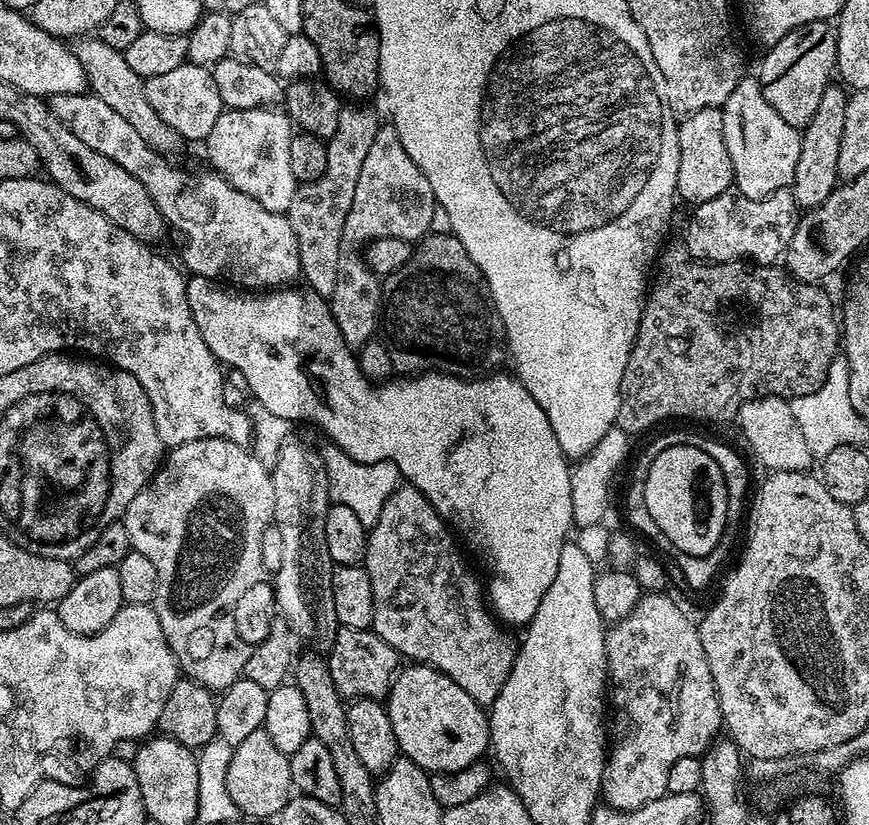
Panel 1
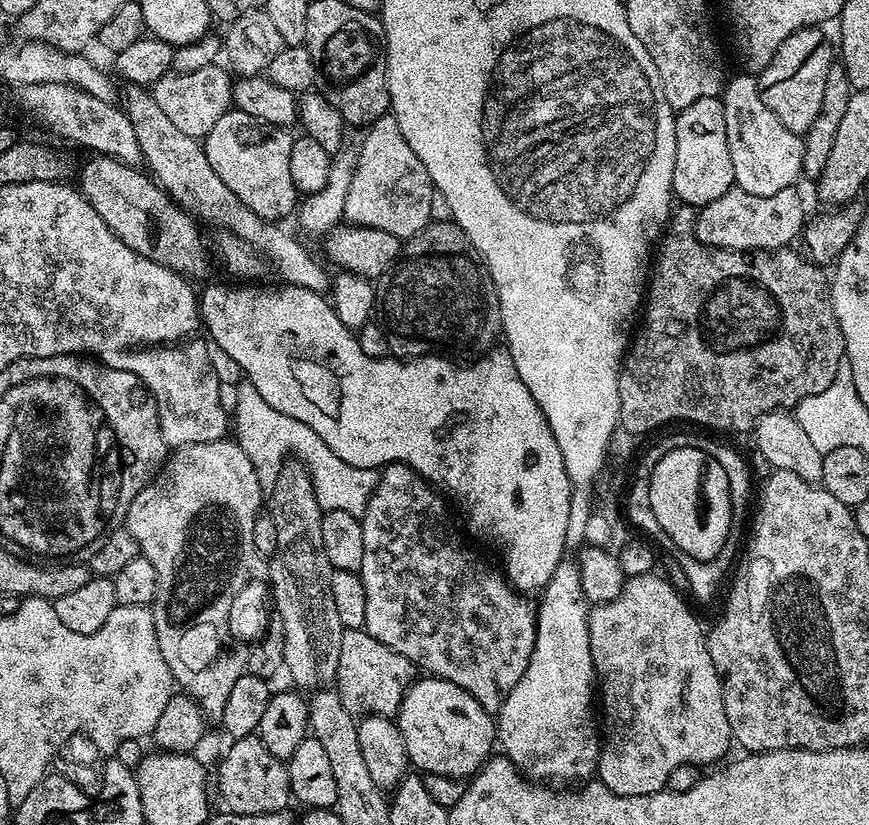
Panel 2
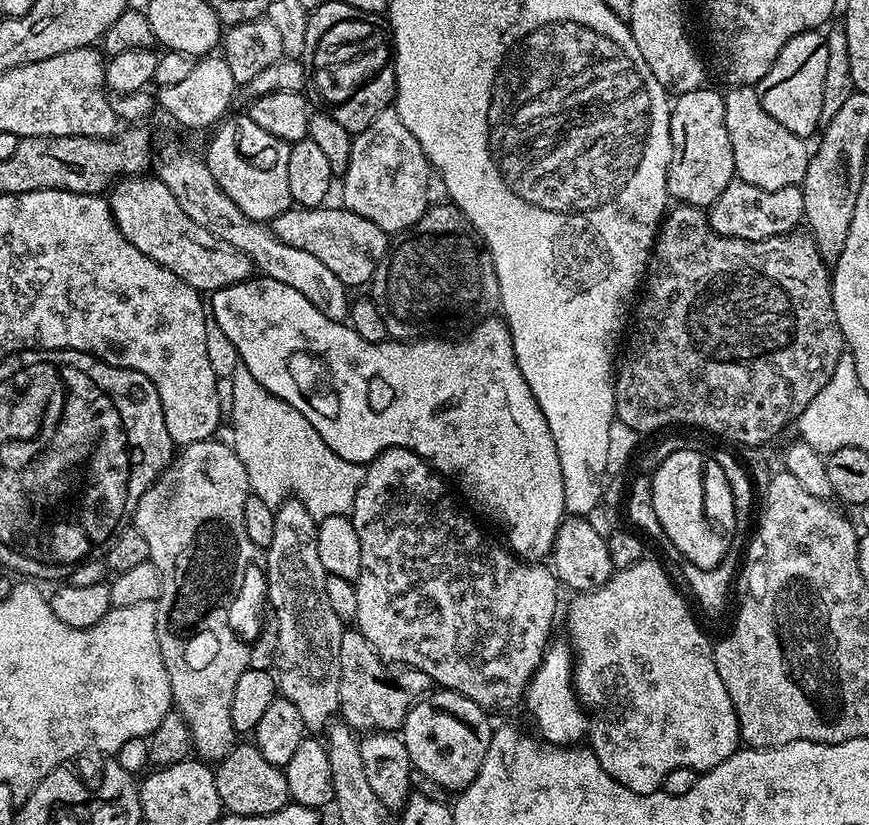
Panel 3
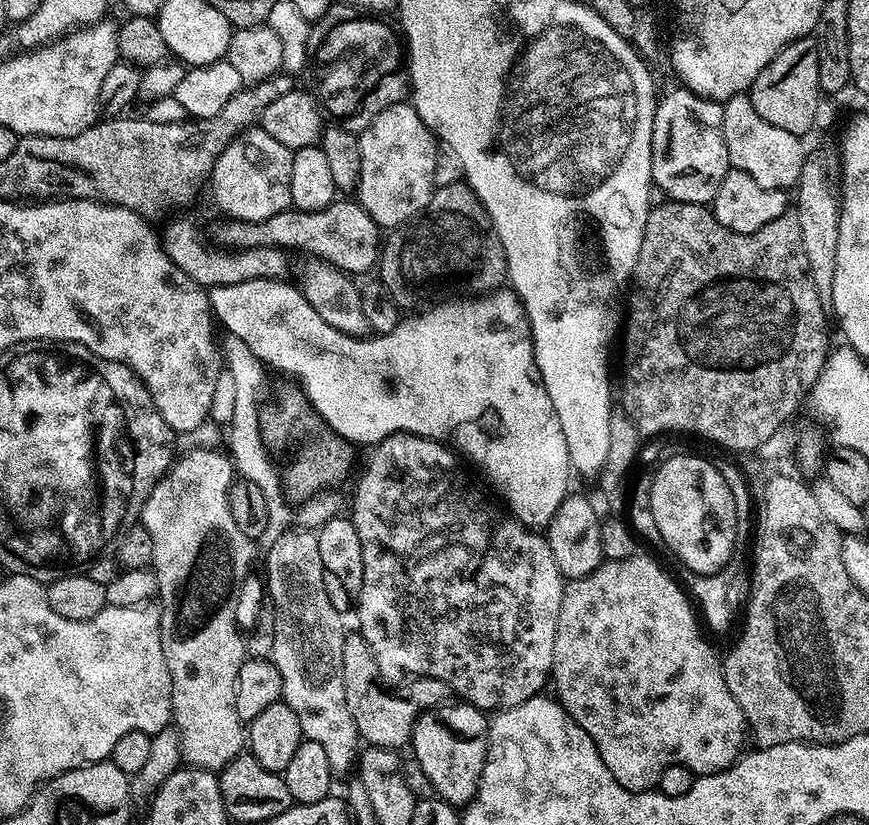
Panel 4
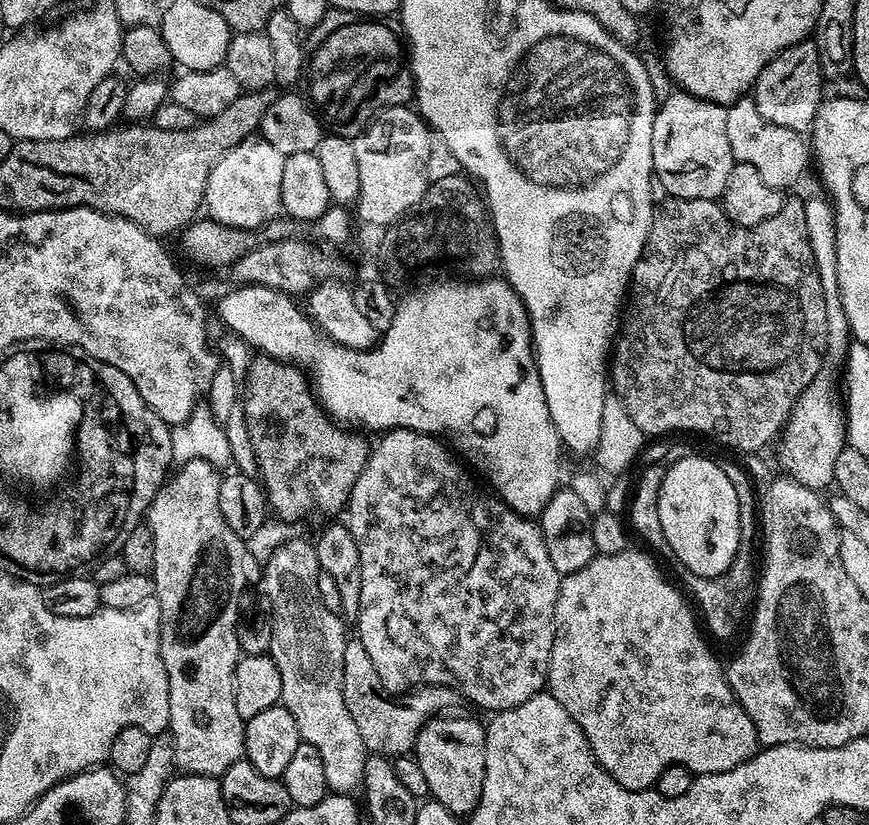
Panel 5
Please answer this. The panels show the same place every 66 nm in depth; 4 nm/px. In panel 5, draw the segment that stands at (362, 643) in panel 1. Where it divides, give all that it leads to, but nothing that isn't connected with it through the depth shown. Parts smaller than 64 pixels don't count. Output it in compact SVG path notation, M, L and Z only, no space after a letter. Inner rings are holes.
M358 638L349 639L345 646L342 694L350 718L354 718L358 734L362 734L365 749L389 758L409 755L424 724L449 710L459 709L456 707L462 704L460 693L441 684L420 686L407 694L388 692L382 686L382 678L378 678L378 670L374 670L374 662L370 662L370 654L366 654L366 646Z

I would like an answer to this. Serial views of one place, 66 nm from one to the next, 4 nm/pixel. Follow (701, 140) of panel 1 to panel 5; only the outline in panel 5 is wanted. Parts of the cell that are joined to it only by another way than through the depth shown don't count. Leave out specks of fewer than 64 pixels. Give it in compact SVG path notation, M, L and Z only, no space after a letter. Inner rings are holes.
M673 91L668 101L656 109L652 135L652 170L669 197L716 200L723 197L726 178L734 163L730 138L726 138L727 107L709 100Z

